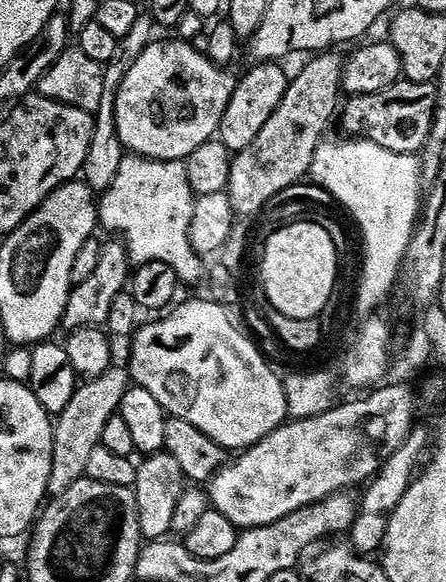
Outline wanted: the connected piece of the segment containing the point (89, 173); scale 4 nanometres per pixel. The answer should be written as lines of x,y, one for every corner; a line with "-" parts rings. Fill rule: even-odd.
144,20
136,22
133,30
120,39
120,47
118,52
114,52
114,60
107,62
104,68
104,95
100,109
94,115
96,119
94,136
90,140
90,152
86,152
86,164
82,171
82,180
96,196
105,194
110,188
126,155
116,127
116,93
126,76
126,72
132,67
132,62
138,60
138,56
142,56
144,47
149,41
147,25
149,26
149,23

